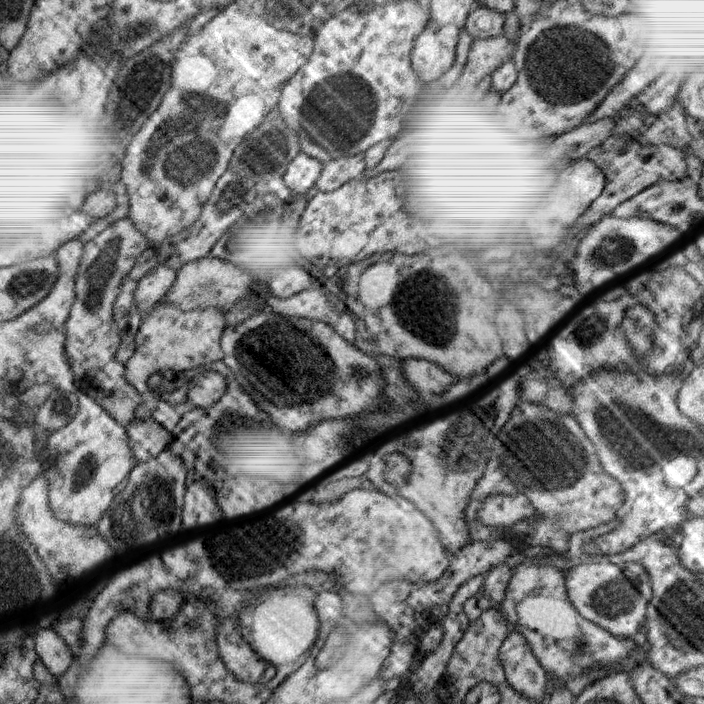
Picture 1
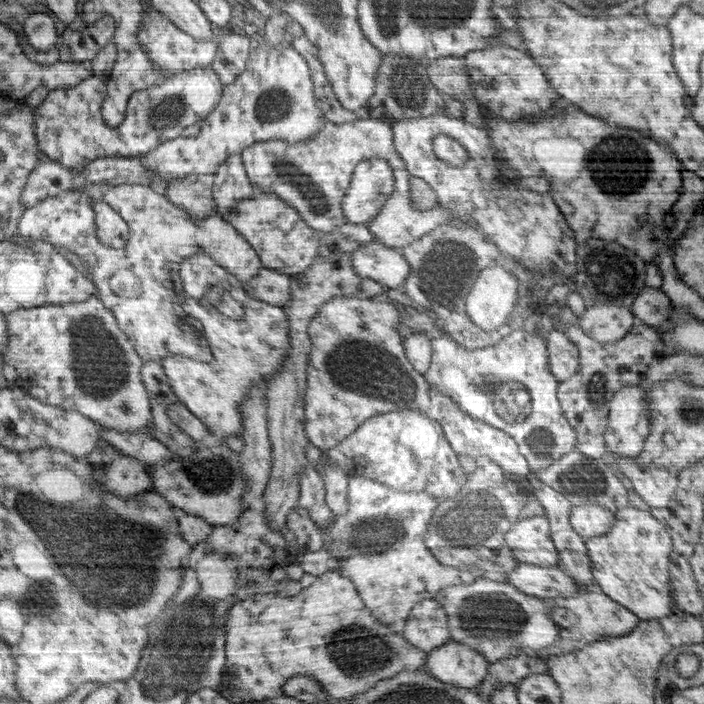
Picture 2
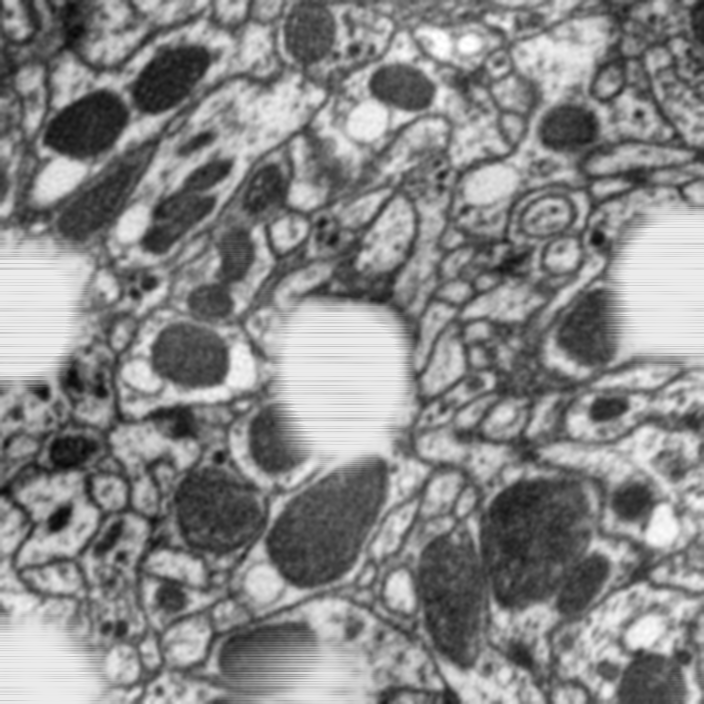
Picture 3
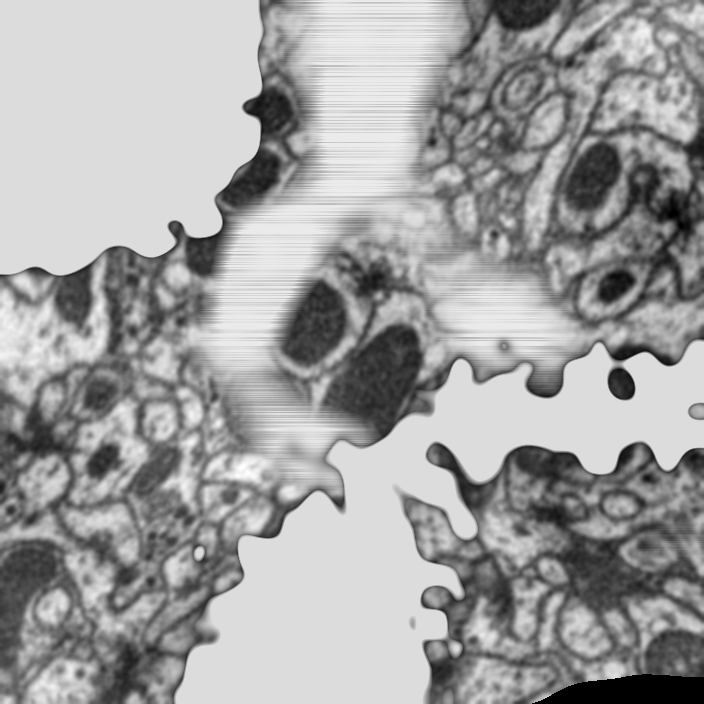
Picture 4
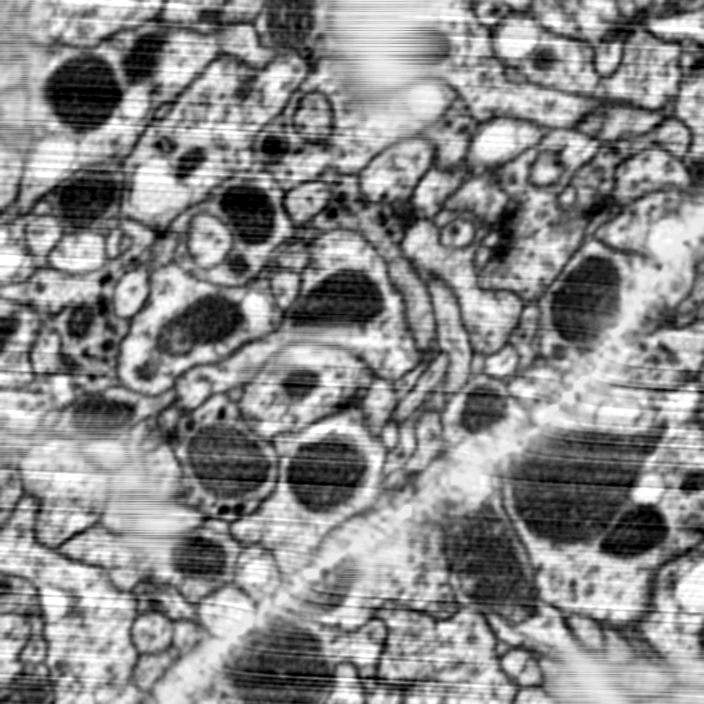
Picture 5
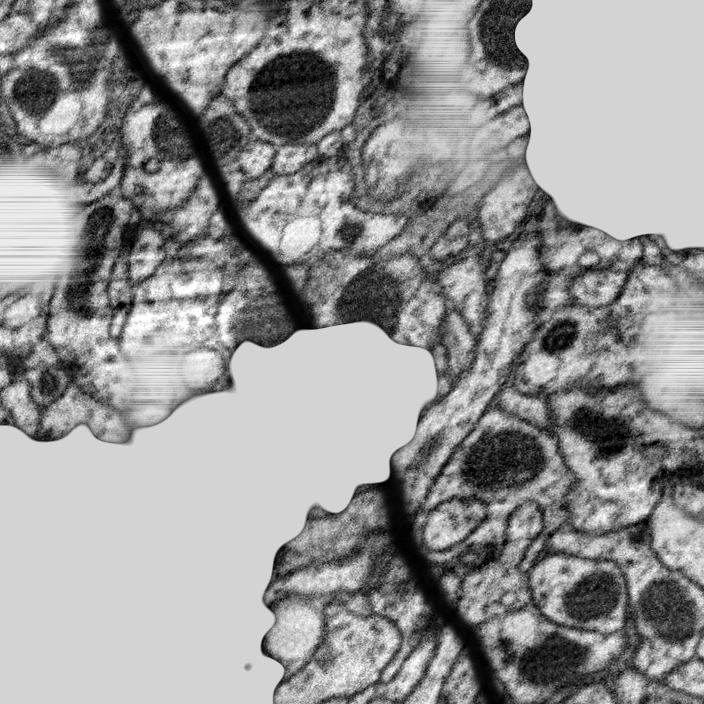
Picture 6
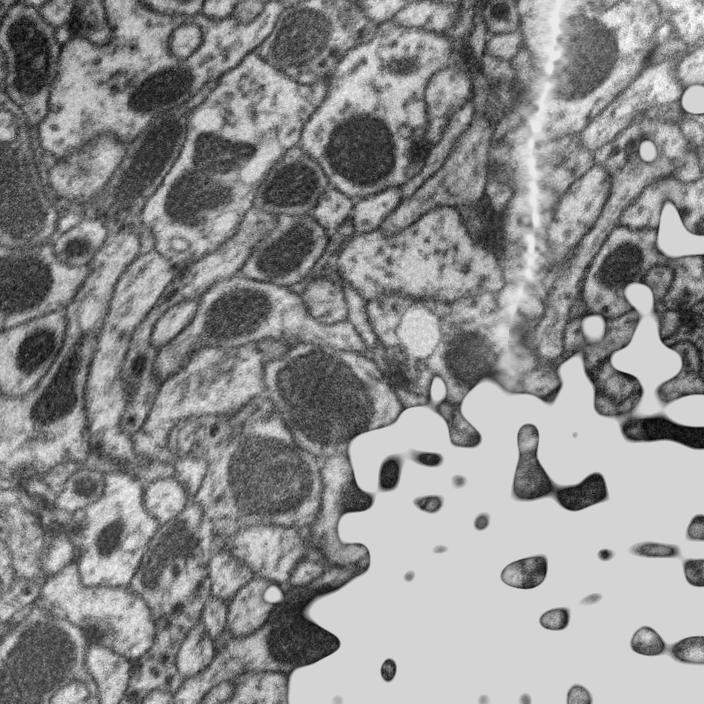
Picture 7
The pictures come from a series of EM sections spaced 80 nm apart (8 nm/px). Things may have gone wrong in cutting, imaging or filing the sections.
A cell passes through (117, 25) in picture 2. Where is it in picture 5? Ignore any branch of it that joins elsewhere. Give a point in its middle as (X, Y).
(579, 0)

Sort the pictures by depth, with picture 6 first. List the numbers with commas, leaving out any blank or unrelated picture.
6, 1, 7, 4, 3, 5, 2

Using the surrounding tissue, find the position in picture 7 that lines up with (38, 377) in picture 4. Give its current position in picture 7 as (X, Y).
(28, 471)

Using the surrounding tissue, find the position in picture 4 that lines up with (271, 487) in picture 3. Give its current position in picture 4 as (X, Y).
(307, 369)

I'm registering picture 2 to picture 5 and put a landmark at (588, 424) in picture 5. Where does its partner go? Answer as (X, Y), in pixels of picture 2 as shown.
(94, 498)

